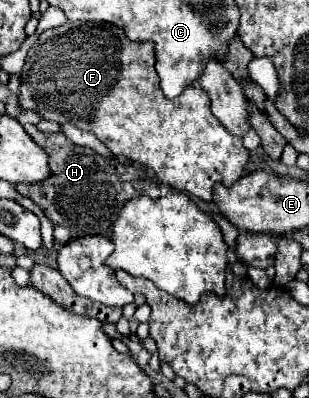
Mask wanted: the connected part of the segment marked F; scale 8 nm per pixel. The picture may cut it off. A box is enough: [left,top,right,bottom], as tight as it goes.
[19,21,249,201]

